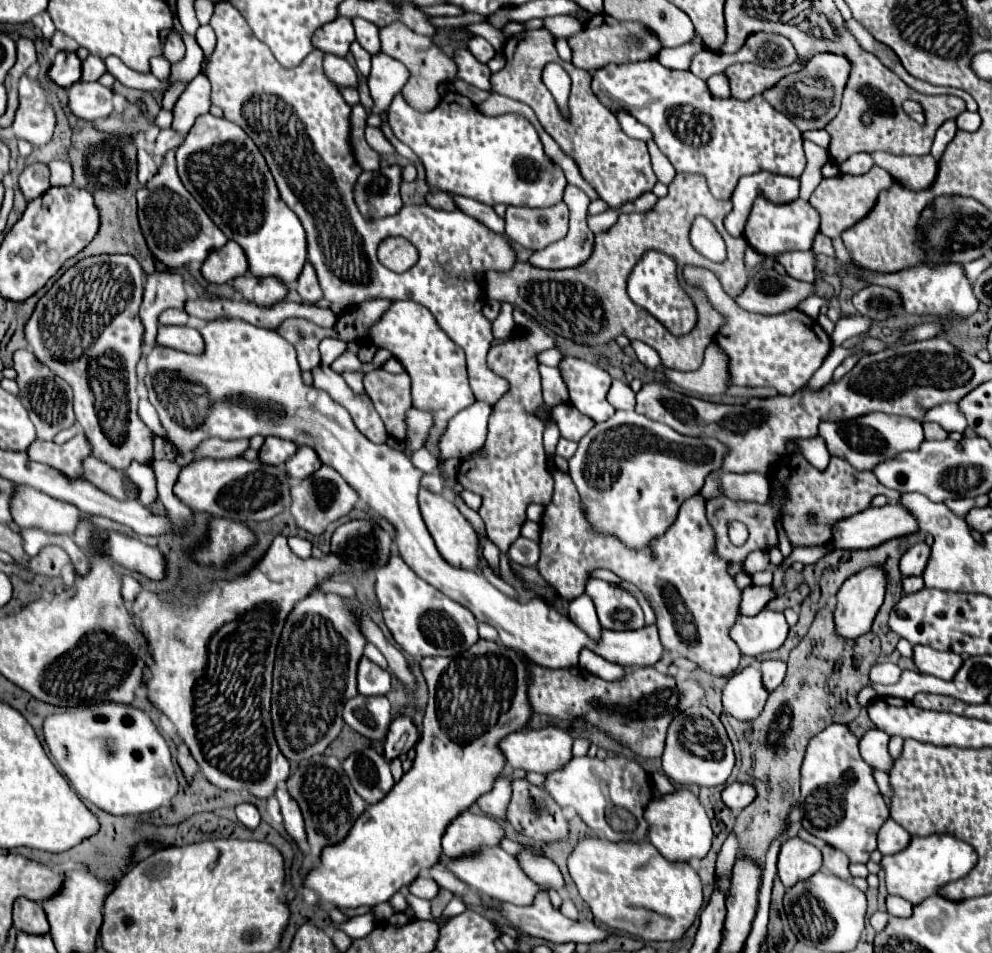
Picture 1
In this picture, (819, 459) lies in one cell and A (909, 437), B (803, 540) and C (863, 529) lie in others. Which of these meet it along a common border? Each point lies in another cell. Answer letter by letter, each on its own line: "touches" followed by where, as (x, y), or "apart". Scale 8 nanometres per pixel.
A: touches (825, 444)
B: touches (820, 469)
C: apart

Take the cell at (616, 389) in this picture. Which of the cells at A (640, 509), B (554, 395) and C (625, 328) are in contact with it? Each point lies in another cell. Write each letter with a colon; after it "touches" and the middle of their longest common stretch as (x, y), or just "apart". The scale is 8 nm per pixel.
A: touches (624, 410)
B: apart
C: apart

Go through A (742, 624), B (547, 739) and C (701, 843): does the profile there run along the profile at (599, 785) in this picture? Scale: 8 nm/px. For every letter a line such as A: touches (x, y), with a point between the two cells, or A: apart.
A: apart
B: touches (558, 768)
C: touches (645, 819)

